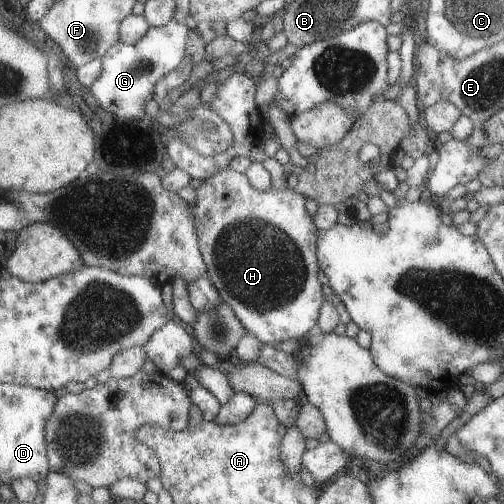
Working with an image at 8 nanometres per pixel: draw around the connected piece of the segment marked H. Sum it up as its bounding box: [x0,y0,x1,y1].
[190,167,327,345]

